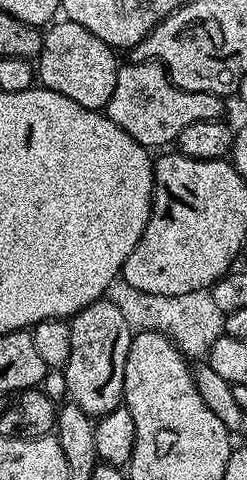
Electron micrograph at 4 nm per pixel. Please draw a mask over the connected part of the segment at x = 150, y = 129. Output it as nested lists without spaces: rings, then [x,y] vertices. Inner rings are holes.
[[[141,60],[127,62],[120,67],[117,86],[113,86],[113,98],[109,98],[105,115],[141,147],[156,150],[162,144],[174,145],[181,130],[185,130],[185,126],[193,126],[193,122],[223,120],[223,103],[224,97],[212,92],[179,88],[163,65],[156,64],[154,60]]]

